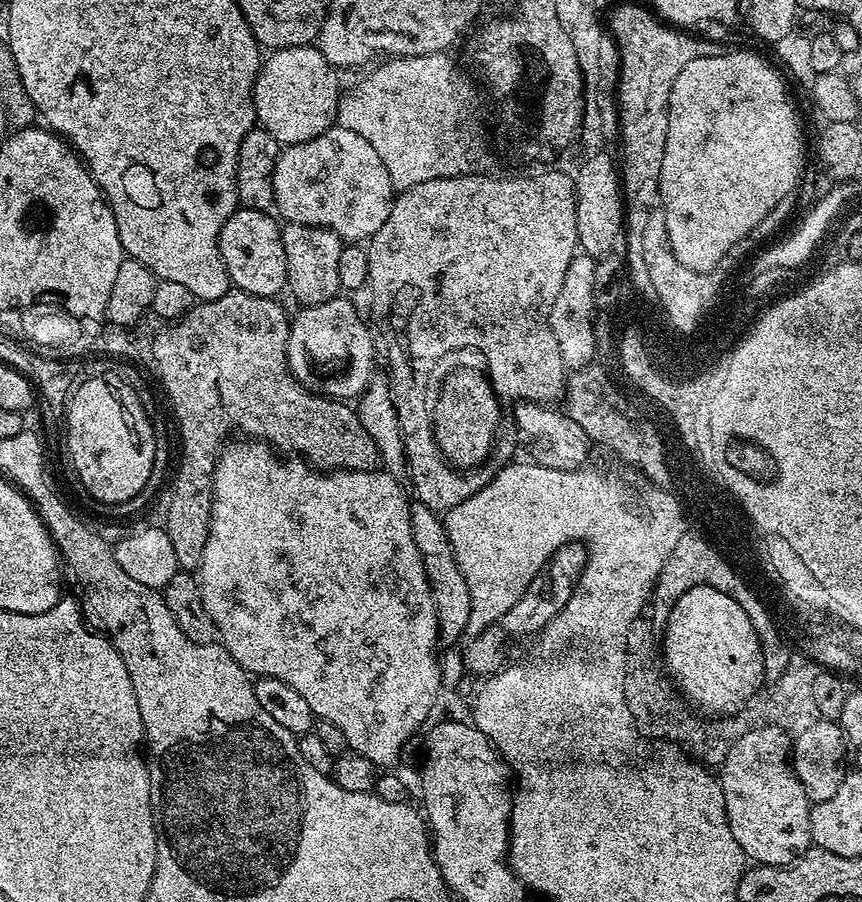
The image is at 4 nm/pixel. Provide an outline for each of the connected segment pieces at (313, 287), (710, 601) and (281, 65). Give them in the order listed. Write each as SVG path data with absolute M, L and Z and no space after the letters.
M287 223L281 229L286 257L287 282L285 287L298 298L303 307L321 305L335 299L341 291L338 260L343 250L343 241L328 228Z
M710 584L694 586L678 598L676 615L668 612L666 622L668 624L664 624L662 630L668 635L668 660L672 664L672 672L676 672L680 684L684 684L686 695L692 696L700 708L732 714L759 690L764 680L764 652L760 649L762 639L755 634L750 619L734 598L727 597Z
M305 46L302 48L277 48L272 56L263 61L260 72L256 75L256 85L252 91L256 119L259 127L264 128L281 144L301 144L310 142L310 138L318 138L328 128L336 124L336 111L340 108L340 80L337 69L320 53L319 47Z

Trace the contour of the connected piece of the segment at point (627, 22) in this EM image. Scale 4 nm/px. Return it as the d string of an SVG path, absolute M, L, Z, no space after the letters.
M643 3L619 4L611 9L606 20L606 27L620 52L620 83L616 86L618 144L620 148L628 144L628 152L666 154L668 107L674 78L678 78L694 58L722 58L726 48L716 40L699 40L688 33L691 31L669 26Z

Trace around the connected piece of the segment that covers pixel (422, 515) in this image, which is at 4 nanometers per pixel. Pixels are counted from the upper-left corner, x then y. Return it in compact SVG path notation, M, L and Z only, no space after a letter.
M419 502L412 504L410 510L410 526L414 534L414 546L418 546L418 554L422 558L422 566L426 570L428 585L434 598L435 612L438 617L439 639L444 643L454 643L468 629L470 616L470 592L466 586L466 578L454 558L454 546L450 546L450 538L446 534L443 519L426 505Z

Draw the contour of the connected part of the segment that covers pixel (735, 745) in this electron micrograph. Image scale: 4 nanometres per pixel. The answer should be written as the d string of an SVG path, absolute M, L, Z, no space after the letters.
M772 722L772 724L762 725L761 728L752 728L749 732L742 733L736 741L732 740L728 745L725 762L718 769L718 779L724 791L726 818L730 822L730 834L734 834L734 842L738 842L738 846L742 846L744 855L749 861L756 864L790 864L812 844L812 835L810 834L810 810L812 809L812 804L808 799L806 790L802 790L802 782L798 782L796 771L792 768L789 733L781 728L779 723Z

